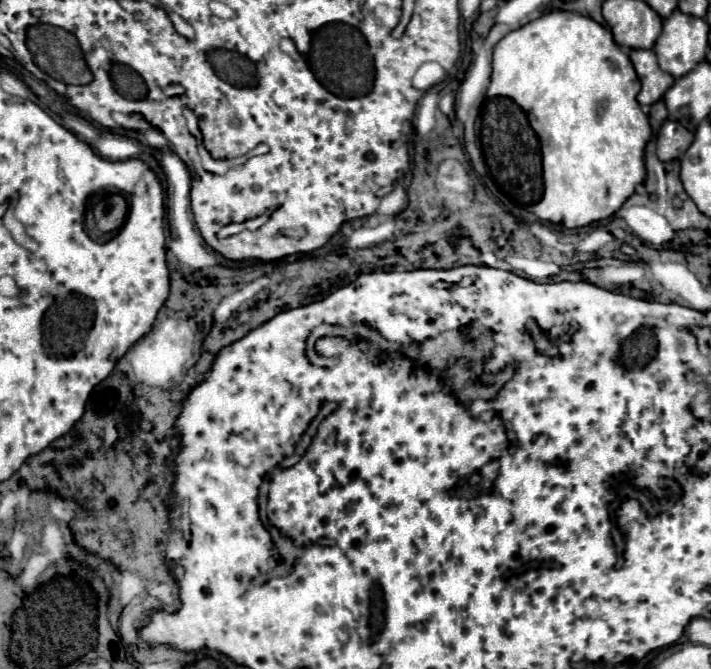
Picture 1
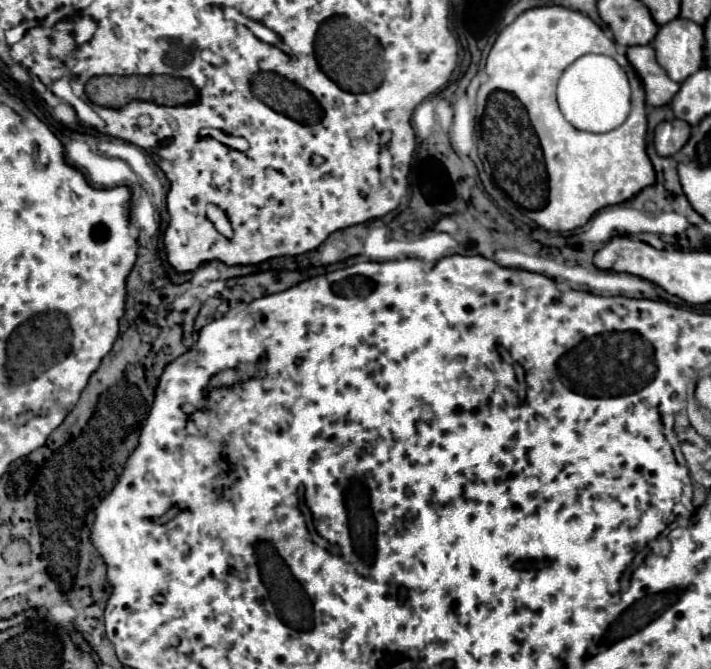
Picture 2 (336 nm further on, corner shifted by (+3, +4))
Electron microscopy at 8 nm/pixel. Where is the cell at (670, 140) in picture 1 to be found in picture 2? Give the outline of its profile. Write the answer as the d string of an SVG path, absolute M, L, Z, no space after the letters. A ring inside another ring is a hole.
M684 120L660 122L654 130L654 146L660 156L674 156L690 138L690 126Z

